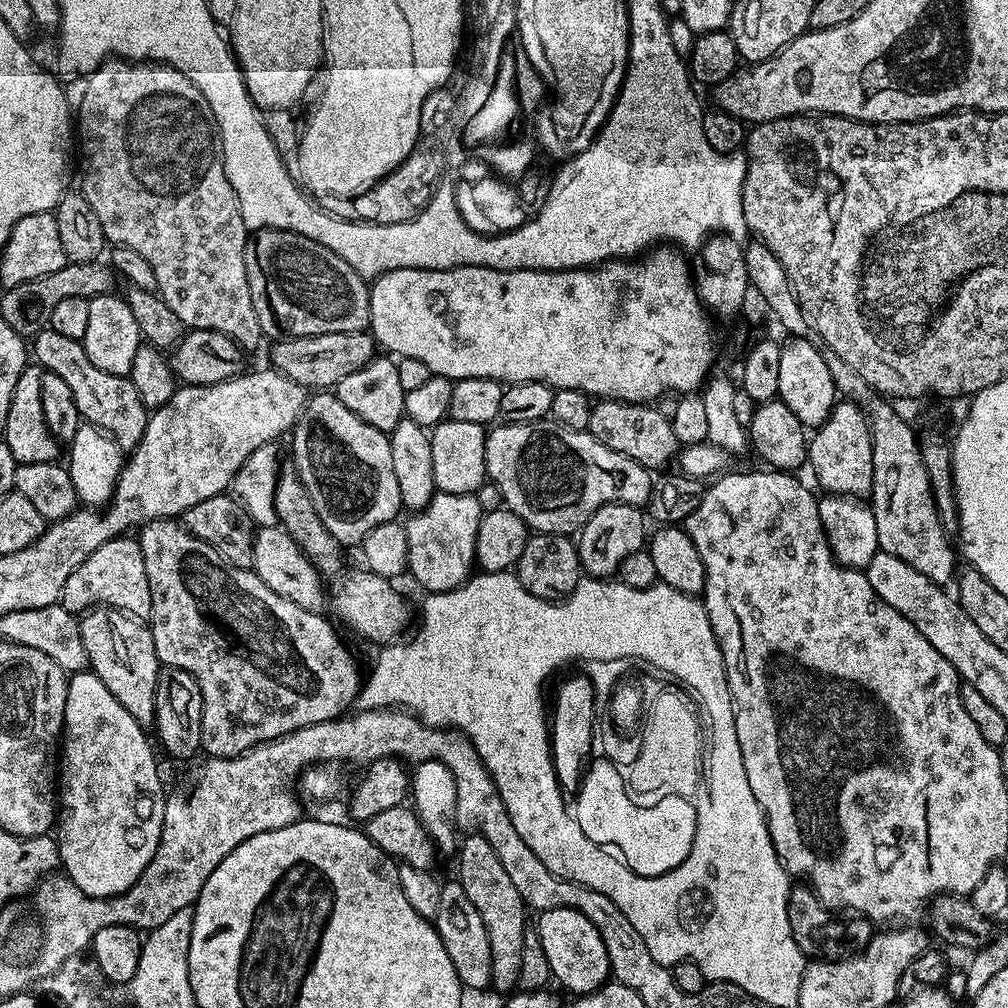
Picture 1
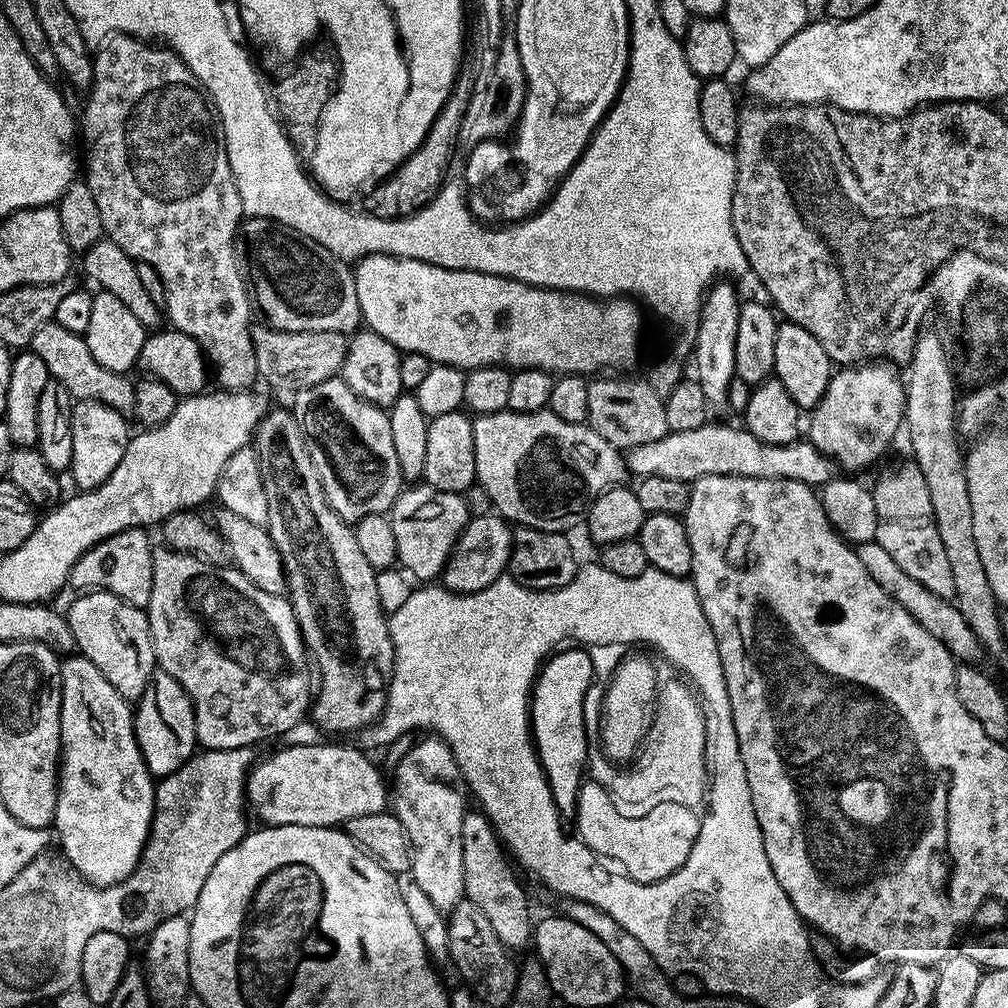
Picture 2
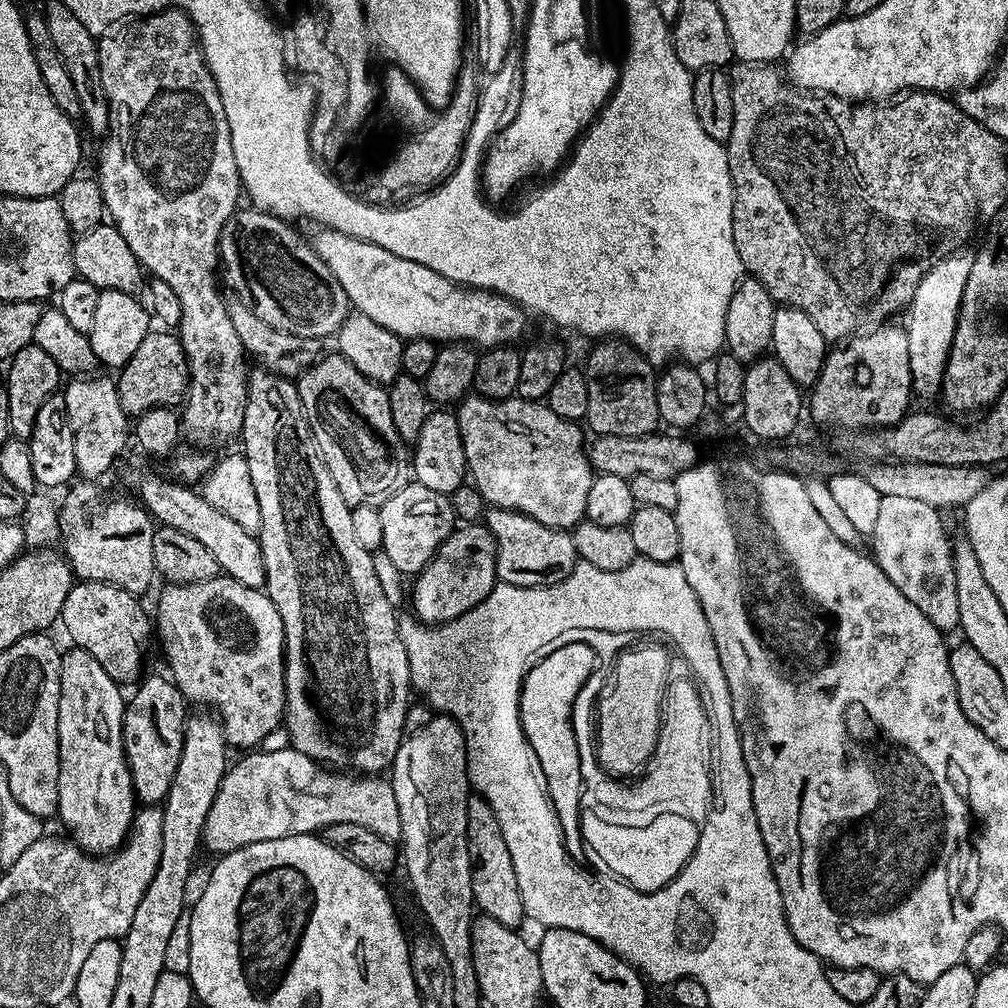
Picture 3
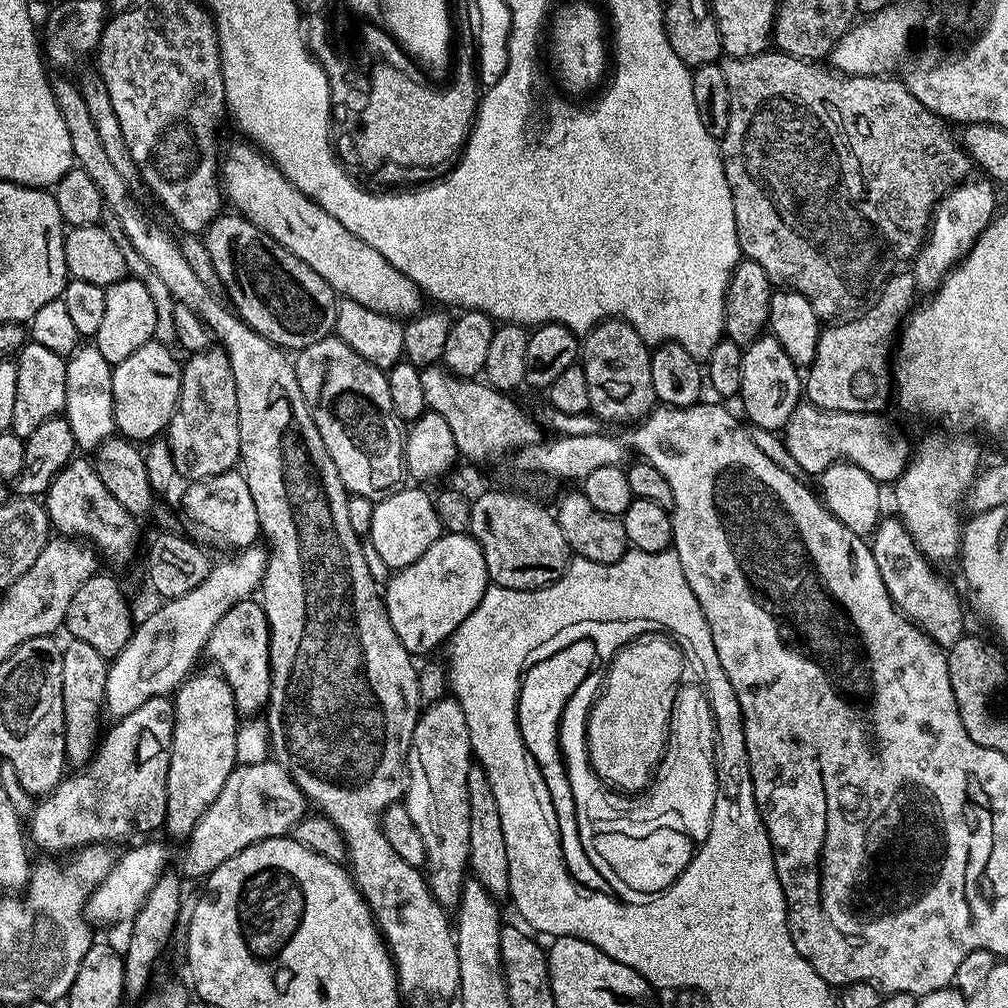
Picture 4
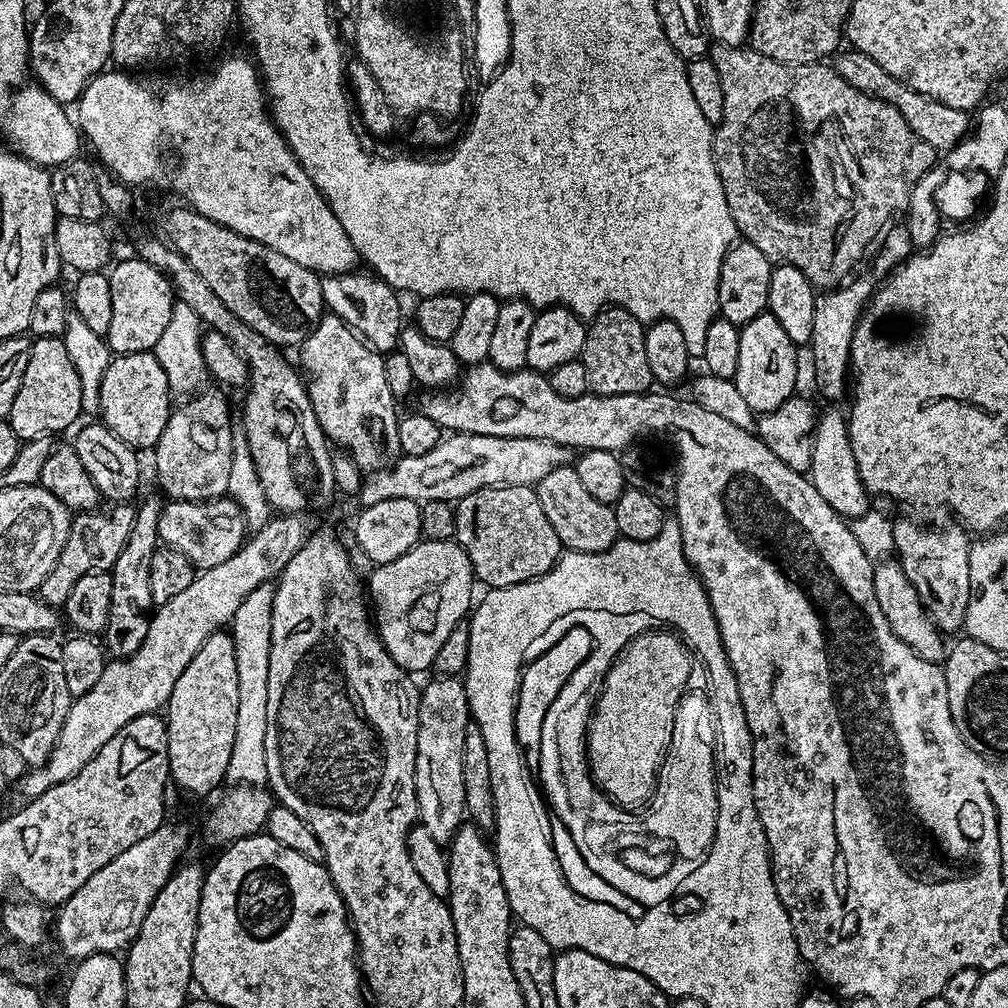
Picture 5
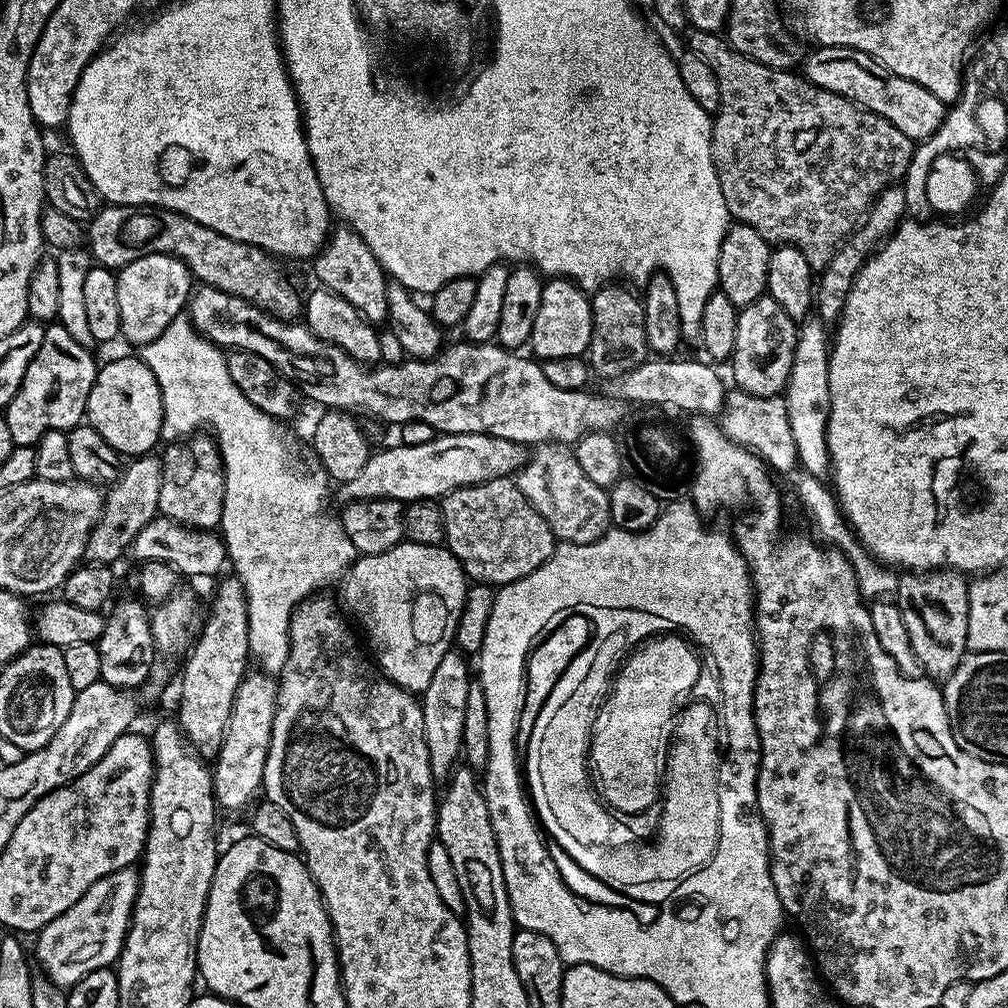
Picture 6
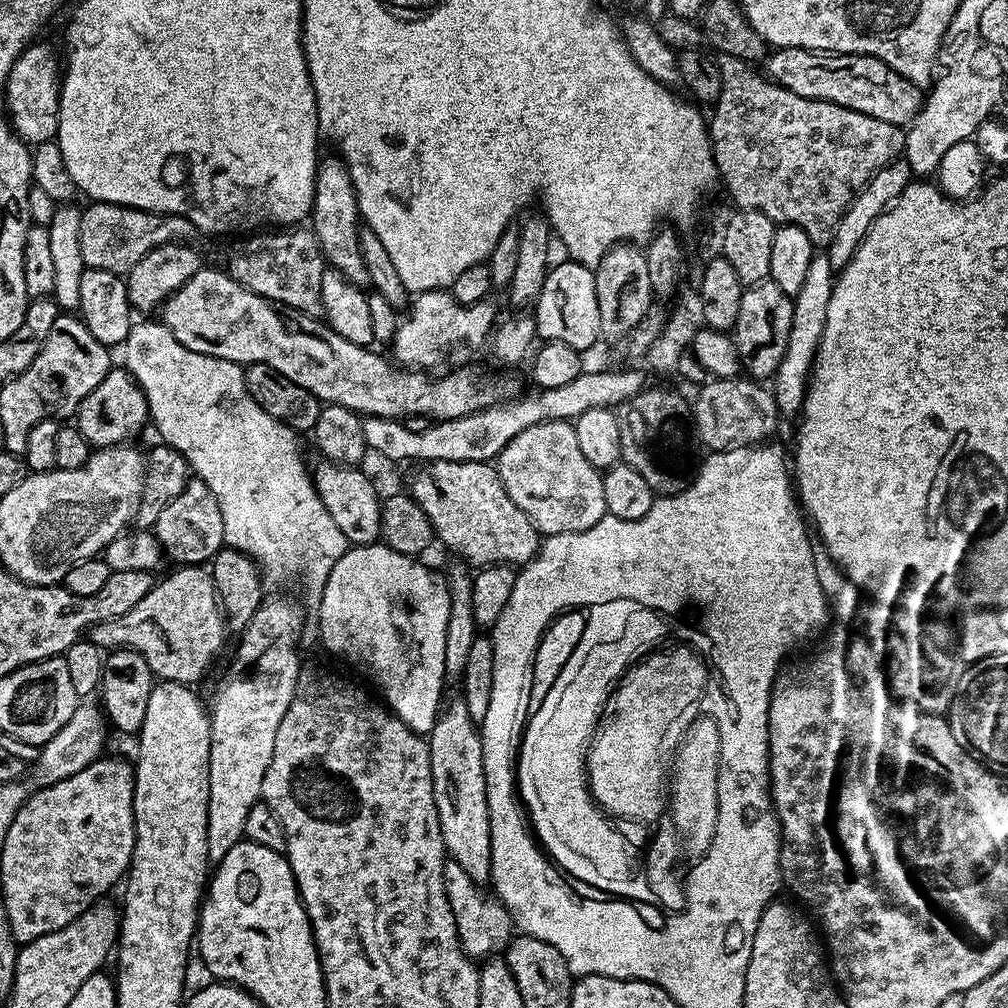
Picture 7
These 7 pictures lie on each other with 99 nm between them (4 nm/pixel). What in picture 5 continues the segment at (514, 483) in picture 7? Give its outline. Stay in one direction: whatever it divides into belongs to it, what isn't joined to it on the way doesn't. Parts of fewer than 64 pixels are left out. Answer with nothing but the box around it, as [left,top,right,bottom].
[535,467,621,552]

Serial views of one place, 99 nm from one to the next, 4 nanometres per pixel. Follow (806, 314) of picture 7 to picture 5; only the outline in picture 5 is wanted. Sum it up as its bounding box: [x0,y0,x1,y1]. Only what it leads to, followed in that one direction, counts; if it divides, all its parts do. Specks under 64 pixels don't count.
[810,411,871,520]

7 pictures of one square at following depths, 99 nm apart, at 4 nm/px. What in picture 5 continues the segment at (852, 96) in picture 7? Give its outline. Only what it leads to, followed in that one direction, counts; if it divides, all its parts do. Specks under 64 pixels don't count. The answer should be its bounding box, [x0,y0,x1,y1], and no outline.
[834,50,969,153]

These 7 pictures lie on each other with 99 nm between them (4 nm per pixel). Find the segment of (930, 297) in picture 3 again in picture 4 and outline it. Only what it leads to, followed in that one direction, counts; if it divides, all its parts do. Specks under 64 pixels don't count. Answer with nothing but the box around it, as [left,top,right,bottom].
[912,178,997,291]

